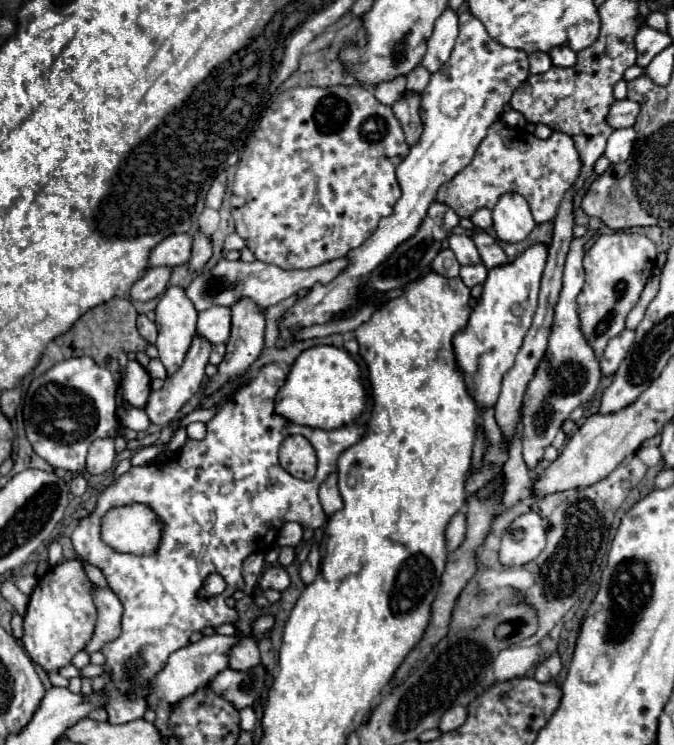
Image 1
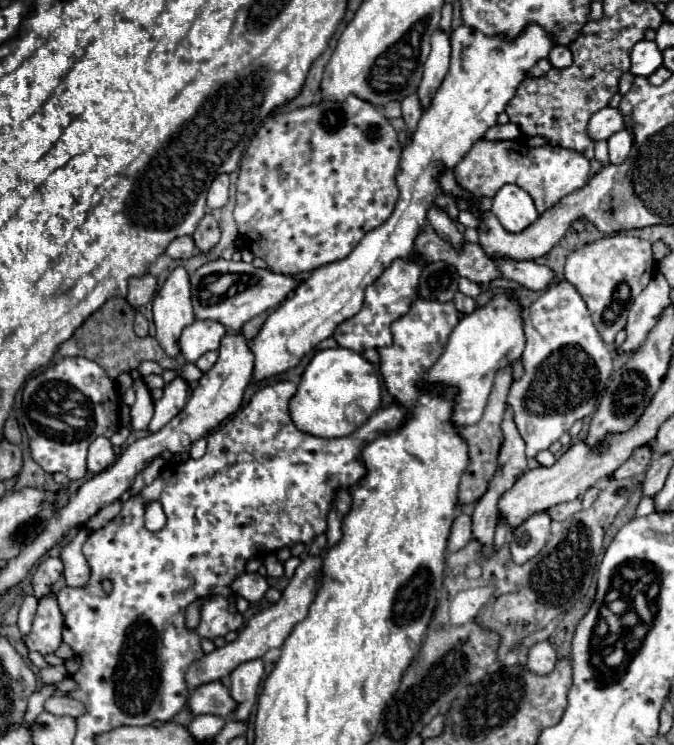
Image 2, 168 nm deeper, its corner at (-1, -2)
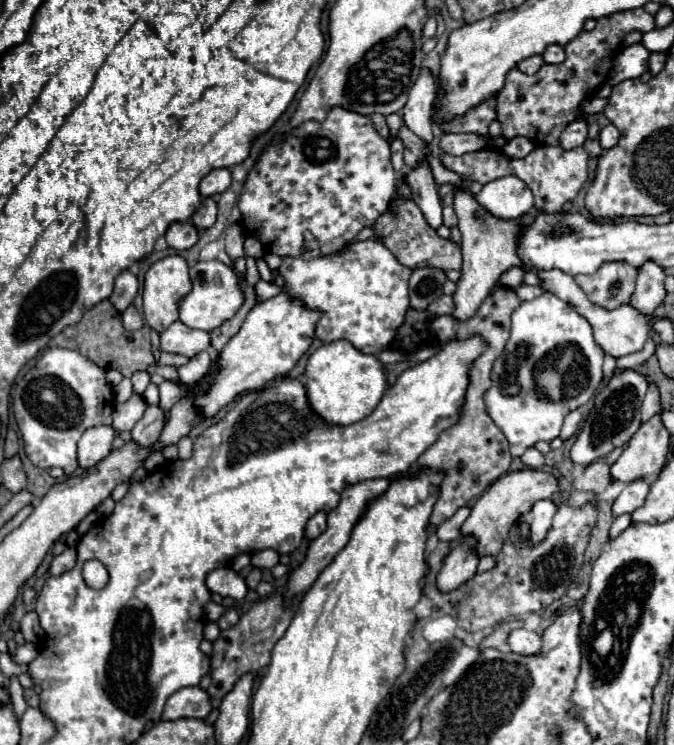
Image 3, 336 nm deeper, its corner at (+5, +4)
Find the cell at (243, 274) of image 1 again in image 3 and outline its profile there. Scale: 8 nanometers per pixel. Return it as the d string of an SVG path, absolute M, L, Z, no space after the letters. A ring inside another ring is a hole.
M218 260L194 264L190 268L190 278L192 278L192 290L178 304L178 316L180 316L178 320L190 328L210 332L218 328L224 320L230 320L244 302L244 296L238 288L238 278L242 276L234 268L228 268Z

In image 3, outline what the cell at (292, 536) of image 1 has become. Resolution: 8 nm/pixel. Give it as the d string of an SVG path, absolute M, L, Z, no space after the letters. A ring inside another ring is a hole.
M262 550L252 556L252 566L254 568L272 568L278 564L278 554L274 550Z

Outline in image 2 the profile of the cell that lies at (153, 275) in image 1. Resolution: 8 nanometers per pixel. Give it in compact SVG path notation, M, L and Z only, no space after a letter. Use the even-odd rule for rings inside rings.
M146 274L146 276L142 276L142 278L132 278L132 280L130 280L130 286L128 286L128 296L126 296L126 300L128 300L134 308L144 306L144 304L148 304L148 302L154 298L156 288L158 288L158 280L156 280L156 276L152 276L152 274Z

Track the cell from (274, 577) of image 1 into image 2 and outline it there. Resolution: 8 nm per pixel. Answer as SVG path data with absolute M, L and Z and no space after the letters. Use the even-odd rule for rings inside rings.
M246 572L246 574L238 576L238 578L234 580L234 584L232 584L232 590L234 590L236 594L244 596L248 602L258 602L258 600L266 594L268 588L270 588L270 586L268 586L266 578L260 576L258 572L254 572L254 574L248 574L248 572Z

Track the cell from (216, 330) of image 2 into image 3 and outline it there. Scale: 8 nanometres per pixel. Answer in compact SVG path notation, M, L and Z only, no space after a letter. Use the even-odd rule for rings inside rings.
M172 322L164 332L160 332L160 350L170 354L184 354L188 358L202 350L208 350L210 334L204 330L188 328L182 322Z

